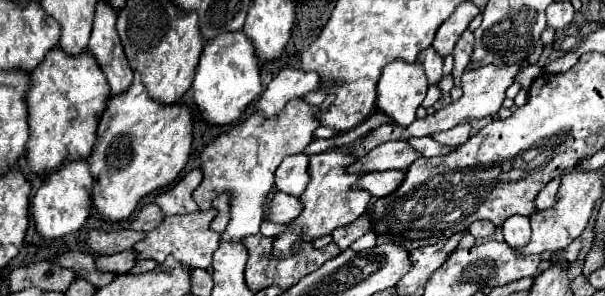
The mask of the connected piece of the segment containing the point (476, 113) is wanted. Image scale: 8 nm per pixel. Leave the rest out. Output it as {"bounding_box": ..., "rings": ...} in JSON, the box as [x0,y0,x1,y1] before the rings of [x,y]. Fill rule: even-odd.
{"bounding_box":[354,61,528,157],"rings":[[[520,61],[516,65],[484,65],[484,67],[478,67],[478,69],[466,69],[464,75],[462,75],[462,89],[464,89],[464,95],[458,99],[458,101],[452,101],[448,107],[436,111],[434,115],[428,115],[426,119],[416,119],[412,125],[408,127],[400,127],[400,125],[380,125],[378,129],[370,131],[364,139],[362,145],[356,147],[354,151],[354,157],[364,157],[366,153],[370,153],[370,149],[382,145],[382,143],[388,143],[388,141],[398,141],[398,139],[410,139],[410,137],[424,137],[424,135],[432,135],[436,131],[448,131],[460,123],[474,123],[474,121],[480,121],[484,119],[486,115],[494,115],[498,113],[498,109],[502,107],[502,101],[506,99],[506,89],[514,83],[516,75],[528,65],[528,61]]]}

